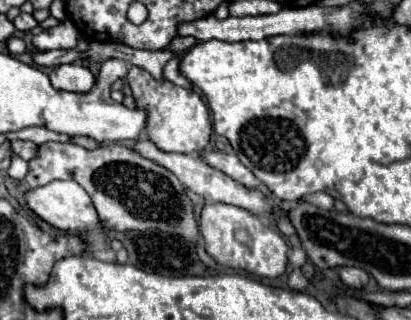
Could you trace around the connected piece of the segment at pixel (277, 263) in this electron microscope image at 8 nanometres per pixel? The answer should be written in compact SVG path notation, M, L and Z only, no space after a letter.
M209 202L203 206L199 228L201 228L207 254L211 254L221 266L243 270L243 272L263 276L263 278L277 278L287 268L289 248L283 236L277 230L263 226L263 222L249 210L229 206L229 204Z

